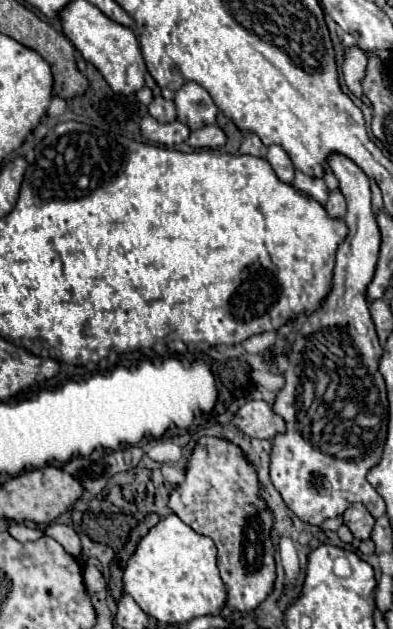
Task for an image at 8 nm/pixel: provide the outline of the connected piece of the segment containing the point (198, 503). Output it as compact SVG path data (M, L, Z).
M200 437L196 447L192 449L192 455L186 465L184 473L184 483L176 485L170 493L168 507L186 523L190 525L196 533L210 537L216 543L218 549L218 569L220 577L224 581L228 599L226 607L238 613L248 613L254 611L274 589L276 581L276 565L274 565L274 545L272 545L272 525L274 525L274 515L266 501L258 495L260 483L258 483L258 473L246 457L242 457L242 451L238 445L218 439L218 437Z

